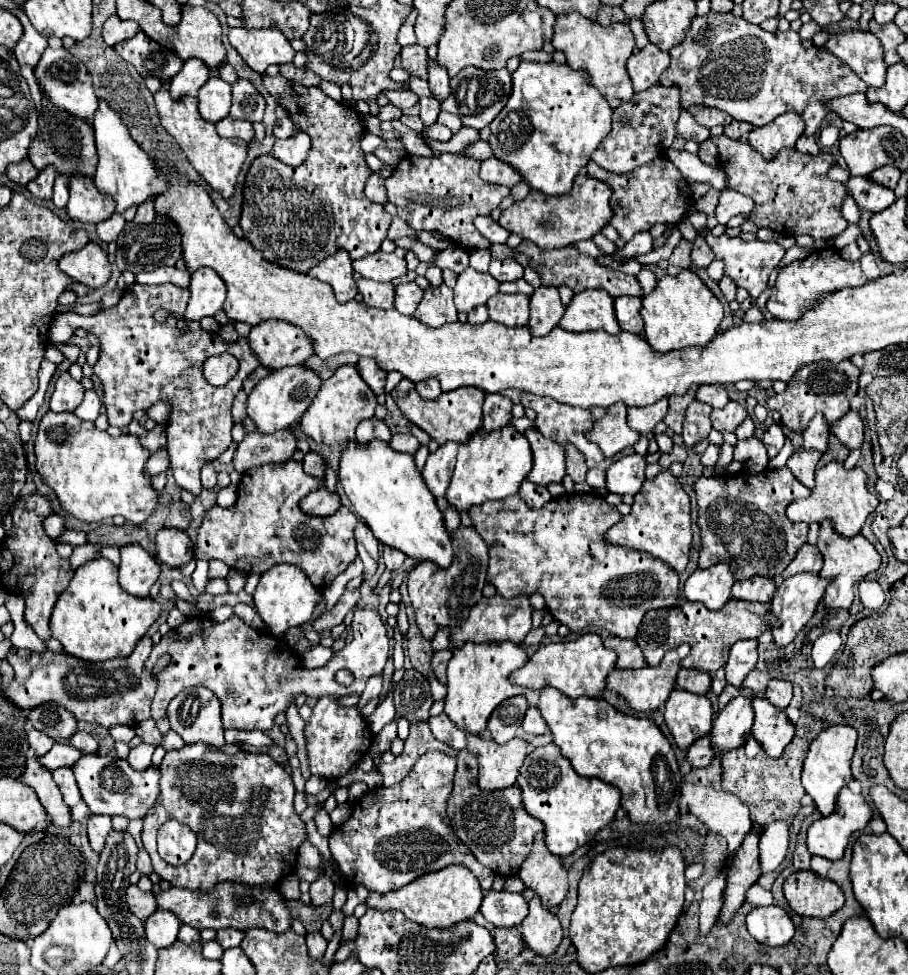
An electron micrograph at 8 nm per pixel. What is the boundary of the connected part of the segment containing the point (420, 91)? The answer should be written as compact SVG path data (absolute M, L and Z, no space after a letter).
M414 76L408 80L408 88L410 88L414 94L418 94L418 96L434 96L434 94L430 94L428 82L426 82L426 80L420 80L420 78L414 78Z

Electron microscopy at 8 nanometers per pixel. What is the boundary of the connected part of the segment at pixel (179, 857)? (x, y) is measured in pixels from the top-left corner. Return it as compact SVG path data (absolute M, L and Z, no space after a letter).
M168 820L158 830L158 852L168 864L184 864L196 850L196 834L178 824L178 820Z

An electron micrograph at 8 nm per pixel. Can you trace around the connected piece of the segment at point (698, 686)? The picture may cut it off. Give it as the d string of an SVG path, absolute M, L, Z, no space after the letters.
M680 668L678 672L678 688L688 690L692 694L706 694L710 690L710 674L708 672L698 672L698 670L688 670L688 668Z

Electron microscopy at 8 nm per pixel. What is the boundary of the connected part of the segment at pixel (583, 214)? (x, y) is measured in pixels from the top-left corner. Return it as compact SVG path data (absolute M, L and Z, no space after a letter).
M578 174L568 194L542 196L542 192L530 190L530 194L524 200L518 200L510 208L506 208L500 214L498 222L510 232L516 232L520 238L530 240L544 250L564 248L568 244L592 238L610 222L610 216L614 214L610 208L610 196L612 192L610 186L606 186L606 182L594 180L586 174Z

